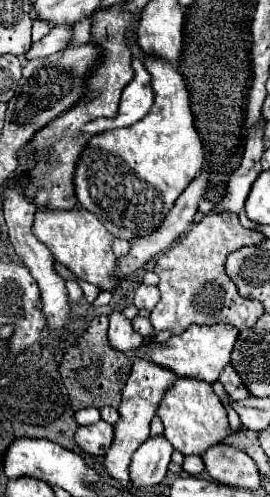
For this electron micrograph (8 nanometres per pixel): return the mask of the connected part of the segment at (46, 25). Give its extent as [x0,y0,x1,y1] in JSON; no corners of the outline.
[32,20,52,42]

